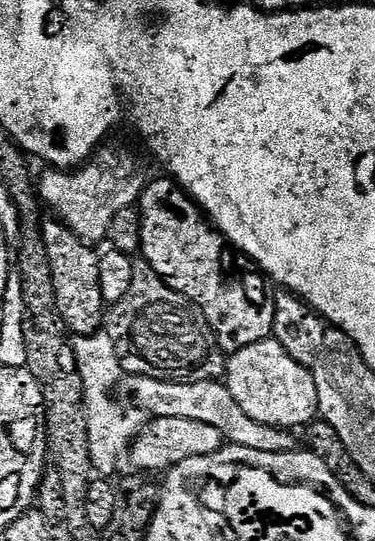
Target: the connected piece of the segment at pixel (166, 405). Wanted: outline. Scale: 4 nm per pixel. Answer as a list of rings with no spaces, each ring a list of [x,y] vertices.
[[[127,375],[122,380],[121,391],[132,399],[134,406],[148,416],[185,417],[189,421],[201,421],[201,425],[213,425],[223,434],[224,440],[234,446],[245,446],[258,449],[259,452],[285,453],[296,450],[297,443],[290,430],[281,427],[270,427],[261,421],[253,421],[233,401],[233,395],[219,381],[197,381],[196,383],[174,383],[164,379],[154,379],[144,375]]]

